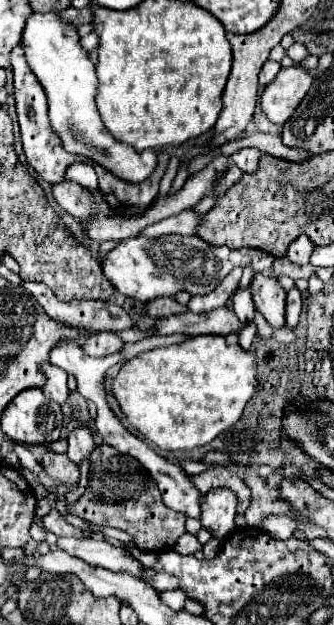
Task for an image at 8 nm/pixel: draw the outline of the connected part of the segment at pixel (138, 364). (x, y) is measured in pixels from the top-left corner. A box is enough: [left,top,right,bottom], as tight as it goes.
[113,335,257,451]

